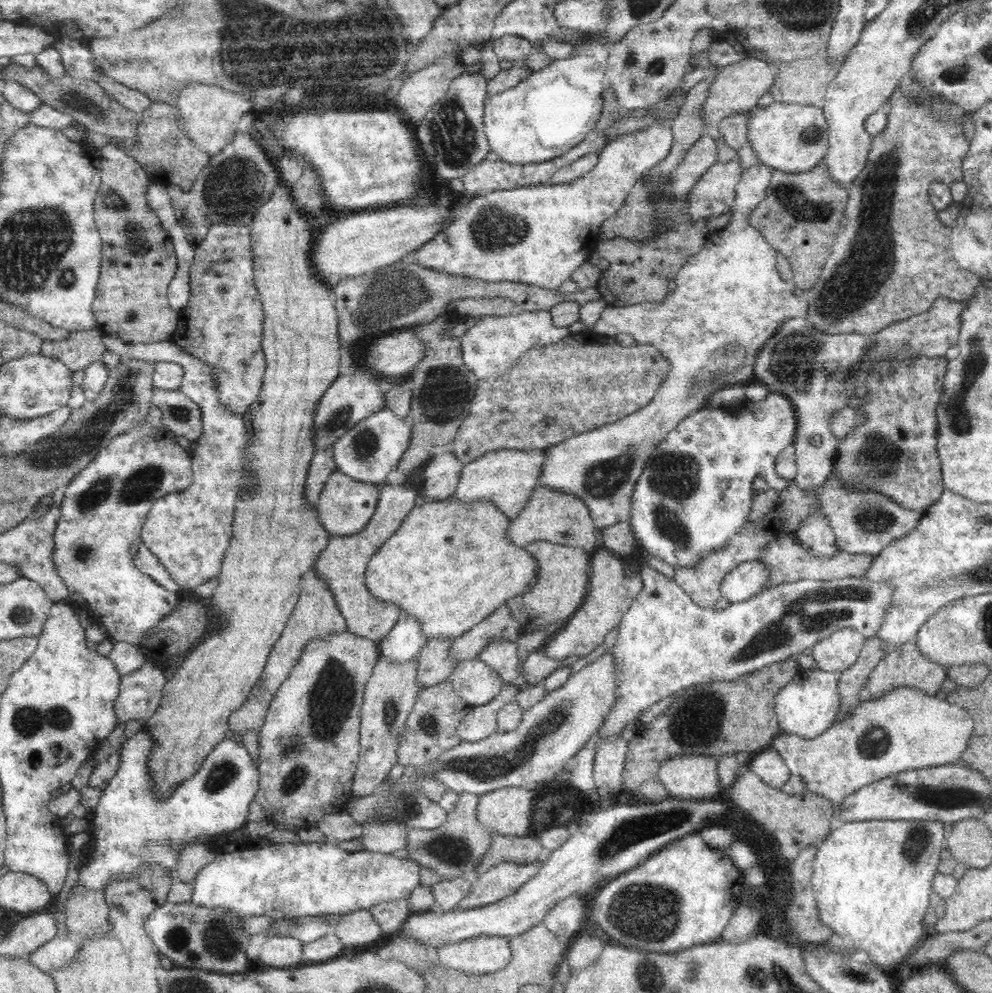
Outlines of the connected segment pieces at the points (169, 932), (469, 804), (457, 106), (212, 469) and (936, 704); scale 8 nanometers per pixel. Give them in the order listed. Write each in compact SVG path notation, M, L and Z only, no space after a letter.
M166 901L146 917L144 930L152 939L152 943L154 943L166 964L174 962L180 968L200 969L222 974L242 972L242 970L248 968L246 949L252 936L246 933L240 925L241 917L238 912L230 912L223 908L204 908L203 906L194 905L192 902L174 904Z
M461 793L459 802L453 812L447 815L444 824L434 830L410 828L406 839L406 852L408 859L418 863L421 868L429 868L437 872L443 879L468 878L475 880L480 874L476 874L478 864L482 862L482 856L490 848L490 836L486 827L477 819L479 795Z
M480 71L464 72L451 82L445 95L414 128L420 152L434 166L436 174L446 180L463 178L471 168L484 161L490 152L483 121L488 81Z
M104 335L105 349L126 360L178 363L183 366L181 391L202 411L203 433L191 446L193 483L154 501L141 530L141 541L155 554L162 566L185 590L196 590L200 584L219 576L222 560L233 535L236 502L242 488L254 484L245 471L242 458L248 446L248 432L243 417L234 414L218 400L217 384L211 366L181 350L174 339L148 344L134 344L118 337Z
M903 687L893 689L879 700L864 702L864 704L862 704L854 712L854 714L852 714L852 716L848 716L848 718L844 718L844 720L836 720L834 724L830 726L829 730L826 730L826 732L817 738L804 739L794 734L782 733L773 741L771 748L776 749L776 751L782 755L782 759L784 759L784 762L790 769L791 774L799 776L806 783L806 788L808 791L813 792L814 794L821 794L823 798L830 800L834 811L837 811L841 808L841 805L845 802L846 798L848 798L848 794L854 794L856 790L860 790L860 788L864 788L864 786L868 786L868 784L872 784L872 782L878 782L880 778L888 778L888 776L892 776L892 774L906 772L906 770L920 770L920 768L930 768L932 766L944 766L952 764L968 766L967 762L964 762L961 756L964 750L966 750L968 747L974 727L975 724L973 718L970 717L970 714L967 711L964 711L964 709L961 708L959 702L950 702L946 697L941 699L941 697L938 696L926 695L926 692L922 690Z

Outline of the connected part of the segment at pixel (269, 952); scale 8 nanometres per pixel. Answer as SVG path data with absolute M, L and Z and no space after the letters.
M269 936L258 960L263 967L292 968L302 964L303 943L292 936Z

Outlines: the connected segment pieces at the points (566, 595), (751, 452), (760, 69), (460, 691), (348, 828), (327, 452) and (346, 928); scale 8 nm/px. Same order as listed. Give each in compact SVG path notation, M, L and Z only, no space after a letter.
M543 540L526 544L525 549L538 563L536 584L528 592L507 600L505 605L520 623L523 632L536 632L546 628L548 624L566 622L585 601L589 584L587 568L591 552L583 548Z
M770 392L756 403L745 399L732 407L704 406L690 413L655 446L636 483L629 519L634 536L648 553L673 567L695 565L714 549L728 544L748 521L756 476L764 477L769 487L779 491L790 486L792 481L776 473L776 460L794 442L795 432L796 413L790 399L782 393Z
M749 55L733 64L720 67L718 72L711 80L709 95L701 110L701 119L705 125L718 124L728 116L740 114L740 112L748 113L752 108L756 107L758 99L769 91L774 79L782 68L781 63L763 59L754 59Z
M479 658L458 662L450 680L456 694L474 707L492 703L504 686L499 674Z
M346 810L323 816L314 825L324 833L328 842L335 844L344 840L360 839L363 836L362 825L358 824Z
M333 447L316 451L311 461L305 482L305 500L309 506L316 507L326 479L330 473L337 471L336 462L333 459Z
M369 909L345 913L340 924L336 924L333 933L338 935L346 948L364 947L378 940L383 934Z

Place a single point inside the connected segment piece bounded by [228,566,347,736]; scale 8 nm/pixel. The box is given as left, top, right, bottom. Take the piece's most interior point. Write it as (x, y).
(316, 615)

